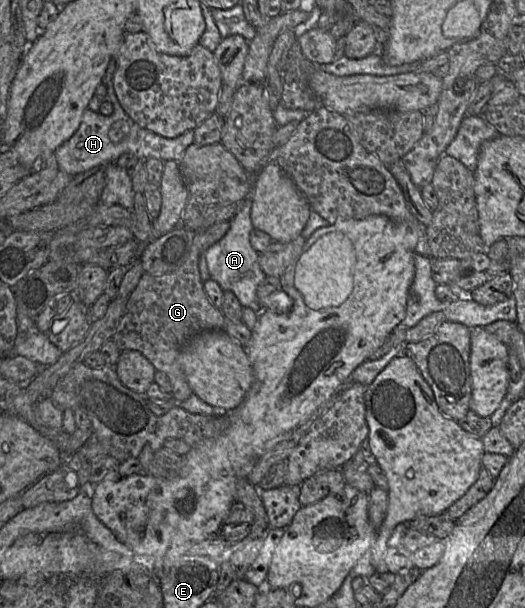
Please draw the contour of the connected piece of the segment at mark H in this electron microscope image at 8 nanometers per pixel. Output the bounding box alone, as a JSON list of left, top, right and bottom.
[55,55,194,177]

